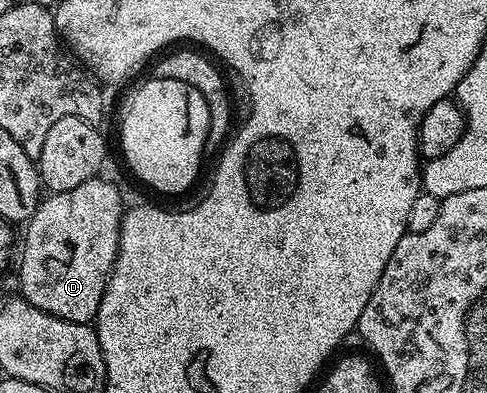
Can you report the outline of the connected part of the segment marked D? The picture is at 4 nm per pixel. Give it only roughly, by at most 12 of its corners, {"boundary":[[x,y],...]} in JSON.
{"boundary":[[101,176],[43,196],[25,222],[21,296],[98,316],[122,226]]}

